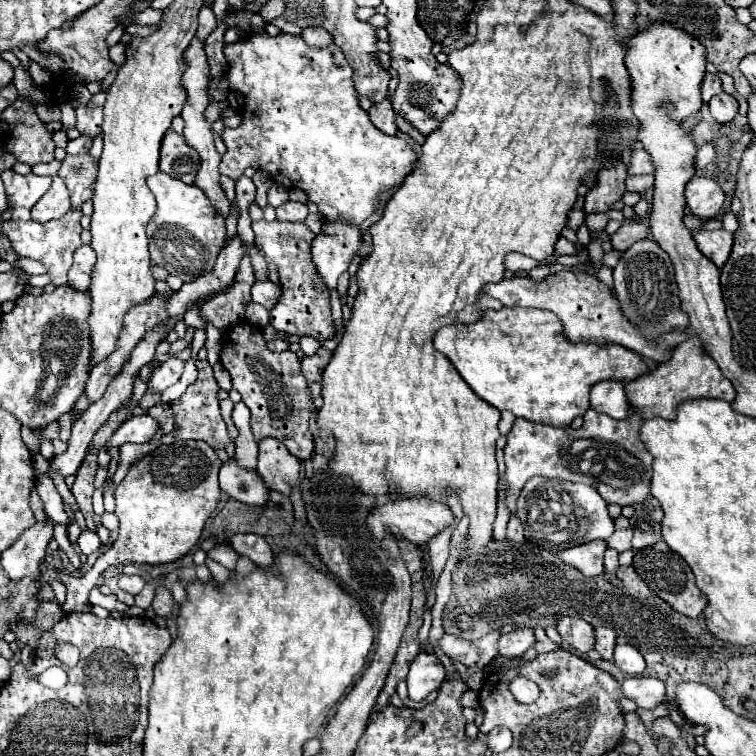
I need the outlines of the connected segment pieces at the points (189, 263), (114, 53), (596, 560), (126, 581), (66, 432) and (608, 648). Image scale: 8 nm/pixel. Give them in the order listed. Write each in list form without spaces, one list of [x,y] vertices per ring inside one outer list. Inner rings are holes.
[[[163,172],[149,176],[147,186],[151,188],[157,200],[157,210],[151,222],[147,224],[151,262],[163,266],[173,276],[193,274],[195,280],[203,274],[209,274],[215,266],[215,258],[225,238],[225,222],[211,210],[211,204],[207,202],[203,190],[199,190],[197,186],[187,186],[181,180],[171,178]]]
[[[120,42],[109,48],[110,58],[113,60],[116,67],[121,67],[125,63],[126,48],[127,44]]]
[[[587,542],[581,546],[561,550],[557,556],[565,564],[575,566],[581,574],[597,576],[597,574],[603,574],[603,552],[605,552],[605,548],[607,548],[605,542]]]
[[[121,574],[121,578],[119,578],[119,588],[125,590],[125,592],[139,594],[143,586],[145,586],[145,578],[143,576],[125,576],[125,574]]]
[[[67,413],[62,415],[58,419],[58,423],[60,425],[60,433],[59,438],[63,440],[63,442],[67,442],[67,438],[71,436],[71,428],[73,423],[73,418],[71,413]]]
[[[607,626],[595,628],[595,650],[601,654],[601,658],[611,660],[615,648],[615,630]]]

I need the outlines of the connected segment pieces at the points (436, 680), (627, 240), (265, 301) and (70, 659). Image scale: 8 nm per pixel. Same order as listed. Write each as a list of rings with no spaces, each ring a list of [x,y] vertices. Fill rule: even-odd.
[[[421,652],[407,674],[407,686],[409,686],[409,698],[415,702],[421,702],[431,694],[433,690],[439,690],[439,686],[445,680],[445,668],[439,662],[435,654]]]
[[[625,222],[621,226],[621,230],[611,236],[611,242],[613,242],[613,248],[625,252],[633,242],[643,240],[647,236],[649,236],[649,228],[645,224],[641,224],[641,222]]]
[[[269,280],[255,282],[251,288],[251,296],[253,296],[253,302],[263,304],[267,310],[271,310],[275,306],[275,298],[279,296],[279,286]]]
[[[59,644],[55,648],[55,654],[61,662],[68,666],[75,667],[79,662],[79,650],[73,648],[73,646],[67,646],[67,644]],[[77,652],[77,654],[75,654]]]

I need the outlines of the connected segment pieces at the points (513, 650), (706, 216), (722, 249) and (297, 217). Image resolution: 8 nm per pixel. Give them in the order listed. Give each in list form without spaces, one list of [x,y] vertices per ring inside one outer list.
[[[517,628],[509,634],[499,636],[499,654],[503,656],[523,656],[529,646],[535,644],[535,636],[531,628]]]
[[[695,176],[689,180],[685,188],[685,198],[693,216],[701,220],[711,220],[717,218],[717,214],[721,212],[725,202],[725,192],[715,180]]]
[[[719,228],[719,230],[711,230],[711,232],[705,232],[705,230],[699,230],[693,234],[695,242],[697,242],[697,248],[717,264],[717,268],[721,268],[729,254],[731,254],[731,248],[733,248],[733,234]]]
[[[285,202],[277,208],[277,220],[287,222],[303,222],[307,218],[307,206],[301,202]]]

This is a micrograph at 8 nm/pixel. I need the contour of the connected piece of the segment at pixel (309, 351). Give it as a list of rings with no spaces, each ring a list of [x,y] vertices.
[[[310,336],[301,337],[299,345],[306,356],[312,356],[321,347],[319,341]]]

